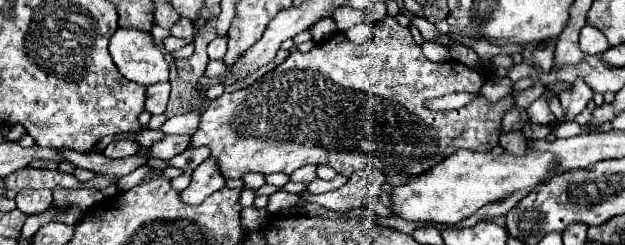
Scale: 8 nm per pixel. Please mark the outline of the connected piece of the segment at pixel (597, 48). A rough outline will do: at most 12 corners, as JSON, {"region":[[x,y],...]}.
{"region":[[587,23],[579,33],[585,55],[601,55],[609,49],[607,37]]}

